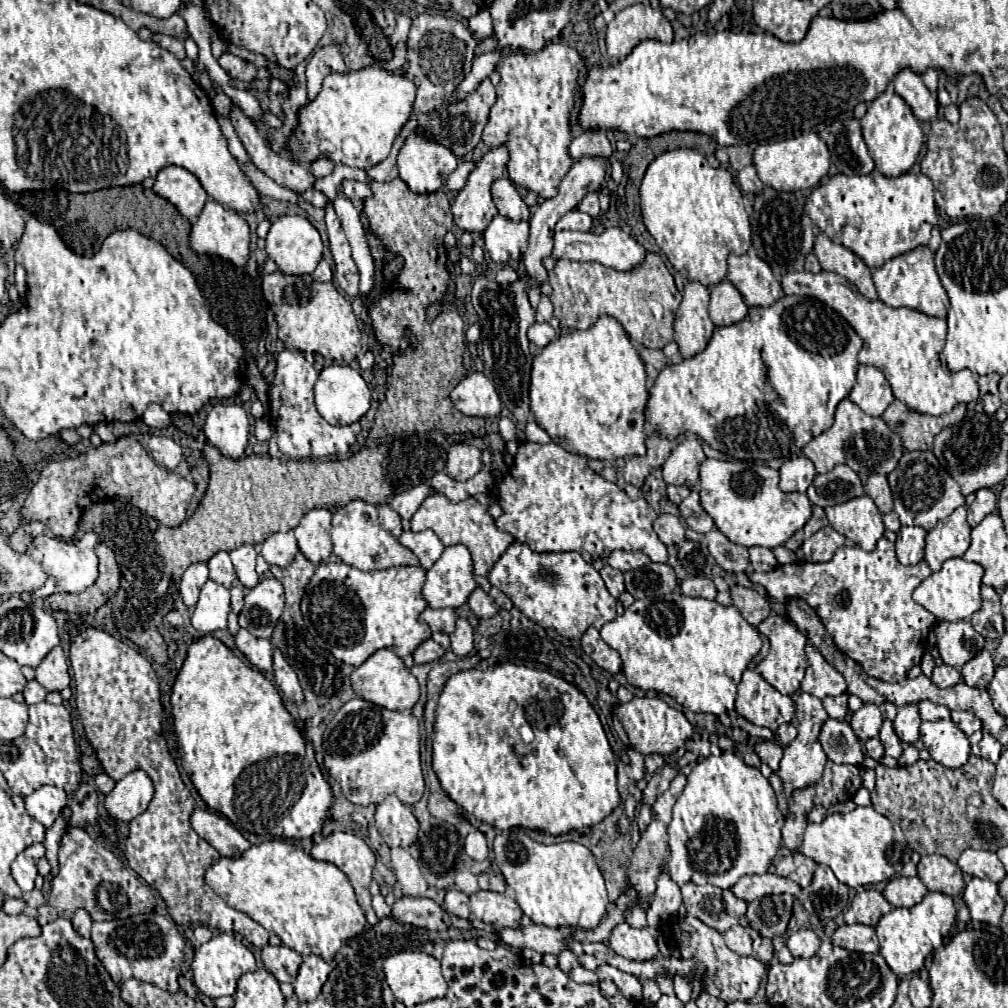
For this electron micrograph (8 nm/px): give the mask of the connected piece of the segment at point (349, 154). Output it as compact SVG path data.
M370 65L352 73L332 73L324 79L318 97L300 111L300 125L290 141L294 161L308 167L314 157L328 157L335 164L368 169L388 157L394 139L412 117L416 83L400 71Z

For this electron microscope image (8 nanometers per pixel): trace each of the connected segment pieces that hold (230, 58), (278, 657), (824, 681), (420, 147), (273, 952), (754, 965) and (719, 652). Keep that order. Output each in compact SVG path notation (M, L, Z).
M224 53L218 63L222 65L222 69L232 77L232 79L240 79L240 81L252 81L256 77L256 67L248 61L238 59L236 55Z
M274 647L274 679L278 683L278 687L284 691L284 695L296 703L304 701L298 677L294 673L294 669L288 665L288 661L284 659L282 651L278 647Z
M808 641L808 657L810 657L810 669L804 675L802 691L812 693L820 699L828 695L842 695L846 693L848 685L842 673L838 673L832 665L826 663L826 659L816 651L816 647Z
M416 129L410 137L406 137L404 145L398 153L398 173L400 179L410 187L412 193L434 193L438 191L448 175L456 169L458 157L438 141L432 141L424 129Z
M266 945L262 947L262 963L280 983L294 983L302 957L286 945Z
M686 915L684 919L678 921L674 941L676 941L676 937L678 937L678 947L680 947L682 957L696 957L702 963L702 967L706 969L704 971L704 979L706 979L704 983L706 983L706 991L710 995L716 995L718 999L722 999L726 1003L730 1003L730 1001L748 1001L756 995L760 979L766 971L764 963L760 963L754 957L736 955L734 951L730 951L726 947L722 935L716 929L704 925L700 919L690 917L690 915Z
M674 591L664 597L634 601L622 615L618 615L614 621L608 621L600 629L600 635L602 641L620 655L622 671L632 687L670 695L690 711L714 715L728 713L730 709L734 709L736 687L740 683L740 677L752 657L758 655L762 649L760 633L756 631L756 627L748 625L748 621L734 605L726 607L718 601L686 597L680 591Z

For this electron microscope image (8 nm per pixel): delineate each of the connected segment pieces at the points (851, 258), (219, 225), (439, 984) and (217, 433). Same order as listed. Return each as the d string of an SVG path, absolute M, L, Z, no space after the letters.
M820 231L814 241L814 253L824 271L834 271L834 273L846 277L848 281L852 281L858 287L858 291L866 299L870 299L870 301L878 299L876 287L872 281L872 271L864 265L864 261L854 251L850 251L848 247L840 245L840 243L834 243L830 237L826 237Z
M208 201L198 217L198 221L192 225L192 233L190 233L190 245L194 251L198 253L206 253L206 255L220 255L222 259L232 261L236 267L244 267L250 255L250 227L246 223L246 219L232 209L222 207L216 201Z
M400 951L386 957L382 971L386 975L386 983L390 985L396 1001L404 1003L406 1007L412 1007L436 997L444 997L448 989L440 971L440 961L420 951Z
M214 403L204 423L208 443L232 459L244 455L248 445L248 429L248 413L238 403Z

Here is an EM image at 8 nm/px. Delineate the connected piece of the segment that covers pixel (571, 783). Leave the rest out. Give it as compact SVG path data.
M505 662L494 665L486 671L468 669L468 671L460 671L460 673L452 675L448 679L448 685L444 685L444 689L440 693L440 699L438 699L432 743L434 743L432 767L434 767L434 773L438 775L438 779L442 783L442 789L448 793L448 797L454 803L458 803L460 807L464 807L468 813L472 813L478 821L490 823L492 827L498 827L498 829L526 827L526 829L538 829L538 831L544 831L544 833L550 833L550 835L560 835L560 833L568 833L568 831L574 831L574 829L592 827L592 825L600 823L604 817L608 817L620 805L620 795L618 795L618 789L616 789L616 757L612 753L612 747L606 739L606 733L602 729L602 723L600 723L594 707L574 685L570 685L562 677L556 677L548 671Z

